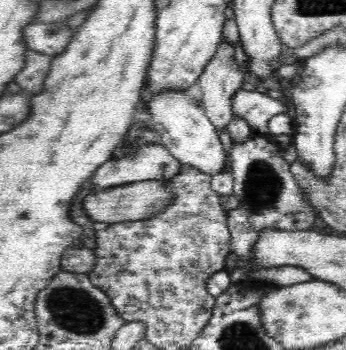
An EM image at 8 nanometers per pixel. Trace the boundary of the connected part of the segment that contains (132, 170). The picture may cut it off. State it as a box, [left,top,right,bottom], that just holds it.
[89,141,182,191]

